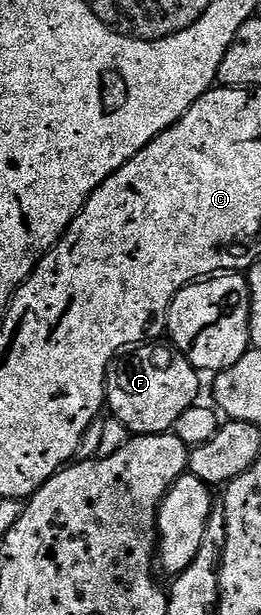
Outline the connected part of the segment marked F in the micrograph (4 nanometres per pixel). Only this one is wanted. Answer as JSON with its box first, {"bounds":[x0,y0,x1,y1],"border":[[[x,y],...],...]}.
{"bounds":[105,344,202,436],"border":[[[161,344],[138,345],[120,360],[114,360],[105,377],[105,401],[108,413],[113,413],[130,430],[128,433],[133,436],[170,433],[173,425],[179,420],[179,416],[183,416],[183,412],[187,412],[187,408],[191,408],[198,401],[197,393],[201,390],[202,375],[199,371],[172,345],[157,345]]]}

